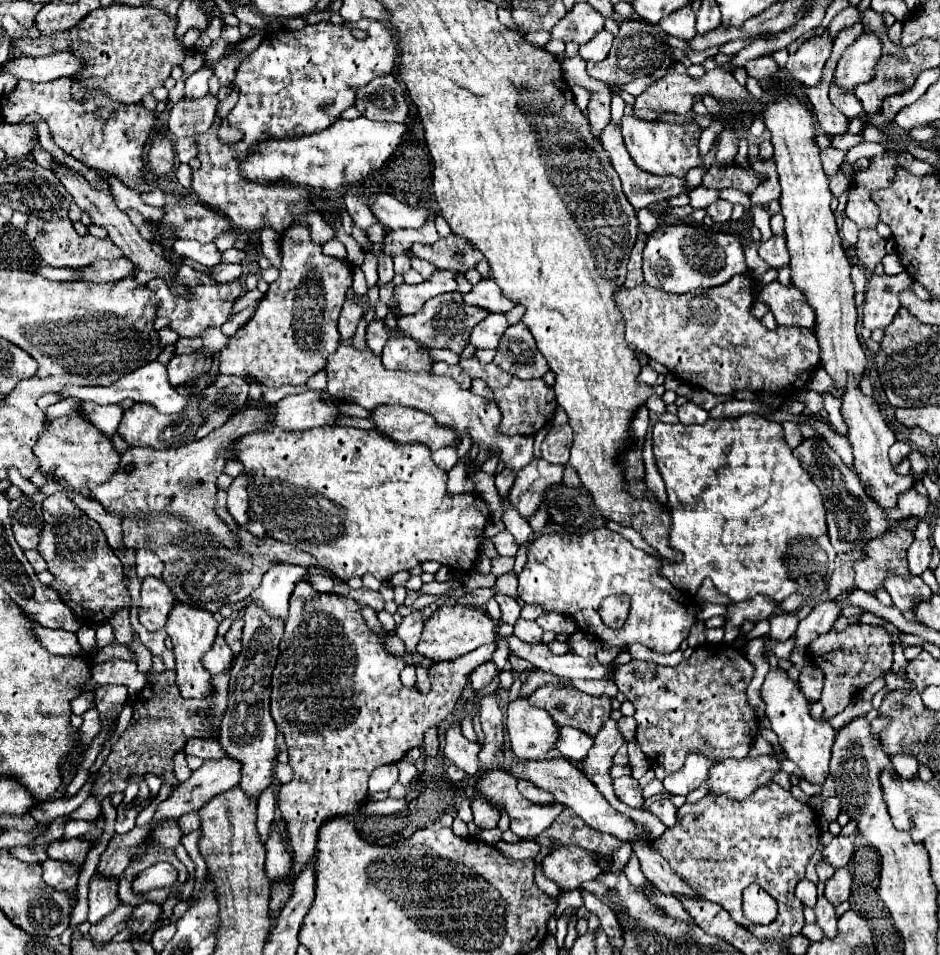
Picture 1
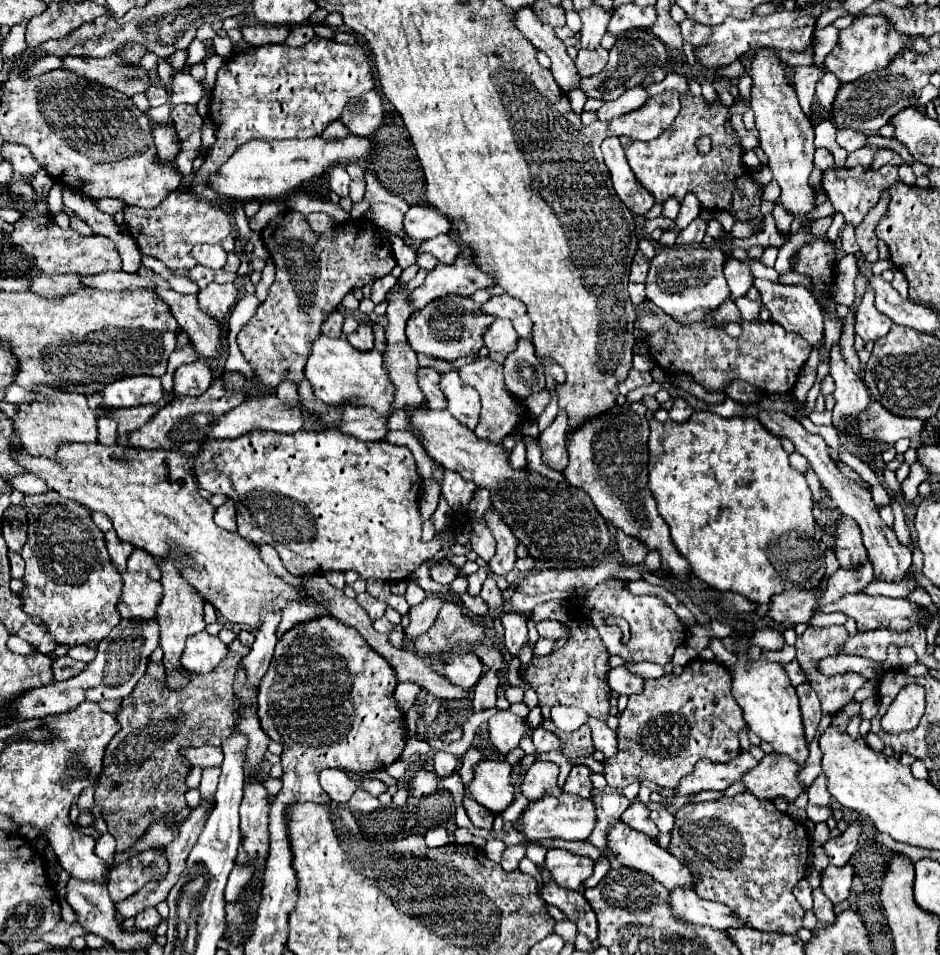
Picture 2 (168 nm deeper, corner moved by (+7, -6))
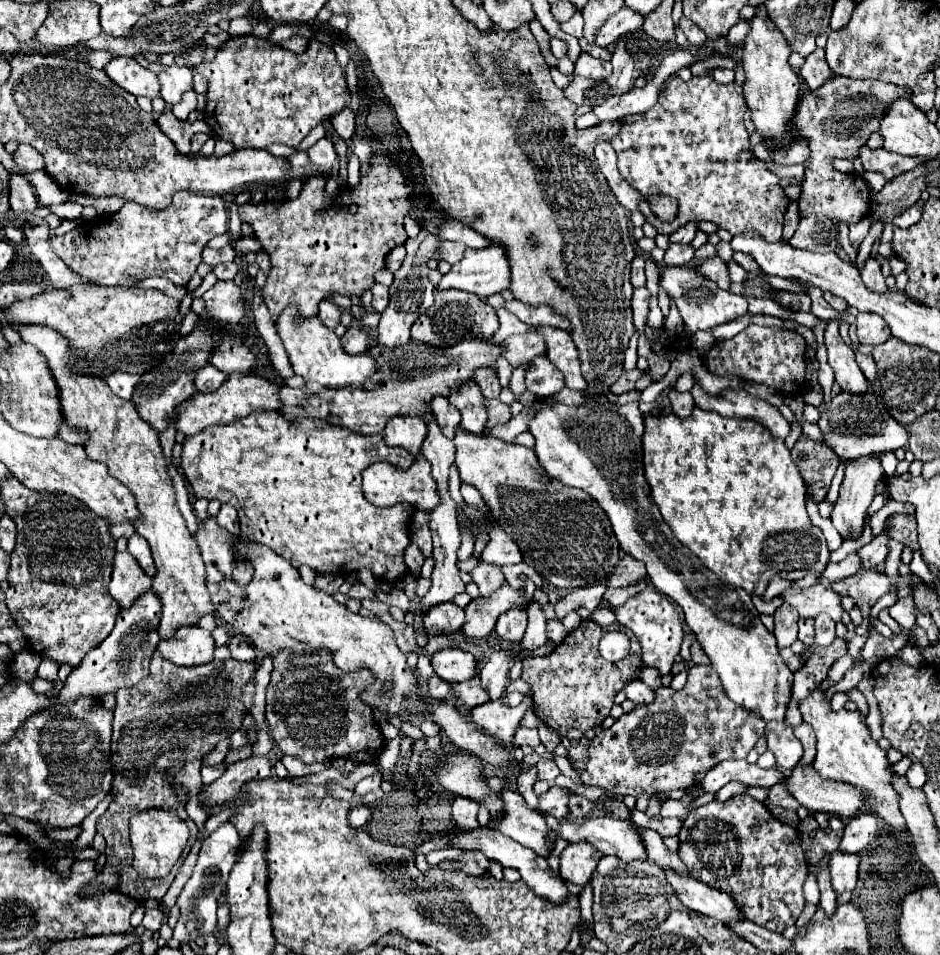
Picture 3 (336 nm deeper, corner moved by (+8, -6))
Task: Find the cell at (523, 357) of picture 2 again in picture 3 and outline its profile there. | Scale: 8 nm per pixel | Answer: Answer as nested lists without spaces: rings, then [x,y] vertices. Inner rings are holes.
[[[536,357],[526,371],[526,389],[536,397],[550,397],[564,387],[564,375],[548,361],[548,357]]]

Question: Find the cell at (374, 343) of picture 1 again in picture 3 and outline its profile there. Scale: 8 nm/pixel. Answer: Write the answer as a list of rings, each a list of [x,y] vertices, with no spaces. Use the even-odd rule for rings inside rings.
[[[348,327],[346,335],[340,341],[342,341],[342,349],[346,349],[346,353],[350,353],[350,355],[364,353],[370,347],[368,335],[358,327]]]

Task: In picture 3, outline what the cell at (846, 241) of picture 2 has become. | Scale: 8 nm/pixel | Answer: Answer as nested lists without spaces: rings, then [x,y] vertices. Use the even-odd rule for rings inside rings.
[[[866,217],[864,221],[858,221],[854,225],[850,225],[850,243],[854,249],[860,247],[860,243],[864,241],[864,237],[868,235],[868,229],[870,229],[870,217]]]

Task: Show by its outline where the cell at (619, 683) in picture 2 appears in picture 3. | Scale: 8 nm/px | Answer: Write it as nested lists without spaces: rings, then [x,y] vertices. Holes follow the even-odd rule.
[[[632,681],[624,687],[624,693],[630,701],[634,701],[636,705],[650,705],[650,701],[654,701],[654,689],[650,689],[646,683],[642,681]]]

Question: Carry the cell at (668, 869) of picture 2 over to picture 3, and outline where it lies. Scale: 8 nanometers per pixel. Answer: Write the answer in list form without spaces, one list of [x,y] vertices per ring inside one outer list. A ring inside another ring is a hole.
[[[666,871],[666,879],[674,887],[678,899],[688,909],[692,909],[700,915],[714,917],[726,925],[746,919],[730,895],[726,895],[718,889],[712,889],[694,877],[684,877],[674,871]]]

